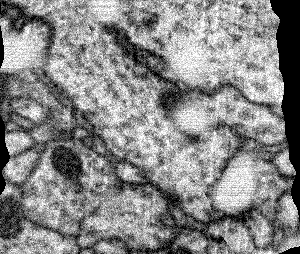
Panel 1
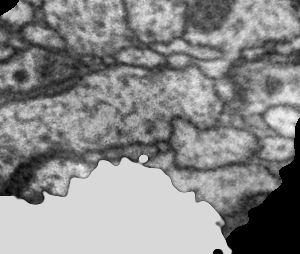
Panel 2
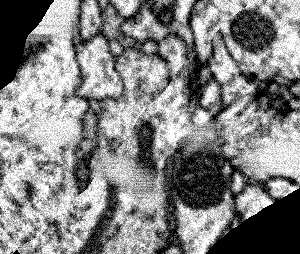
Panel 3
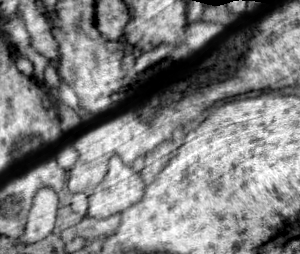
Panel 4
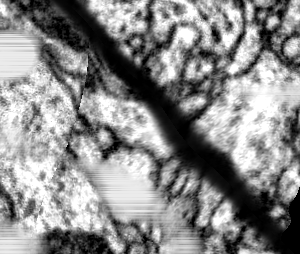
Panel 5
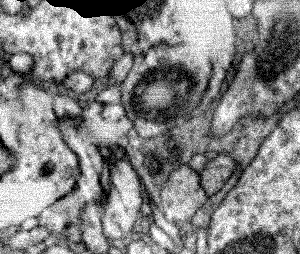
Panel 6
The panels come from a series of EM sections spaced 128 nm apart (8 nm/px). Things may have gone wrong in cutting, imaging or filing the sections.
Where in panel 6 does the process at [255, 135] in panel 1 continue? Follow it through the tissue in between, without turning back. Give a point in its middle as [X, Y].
[182, 197]

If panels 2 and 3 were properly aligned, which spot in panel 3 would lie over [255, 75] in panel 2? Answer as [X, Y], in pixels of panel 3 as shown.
[169, 2]

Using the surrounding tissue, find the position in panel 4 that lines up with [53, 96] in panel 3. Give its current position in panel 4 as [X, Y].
[152, 223]

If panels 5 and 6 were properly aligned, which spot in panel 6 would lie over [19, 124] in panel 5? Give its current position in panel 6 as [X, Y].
[296, 181]

